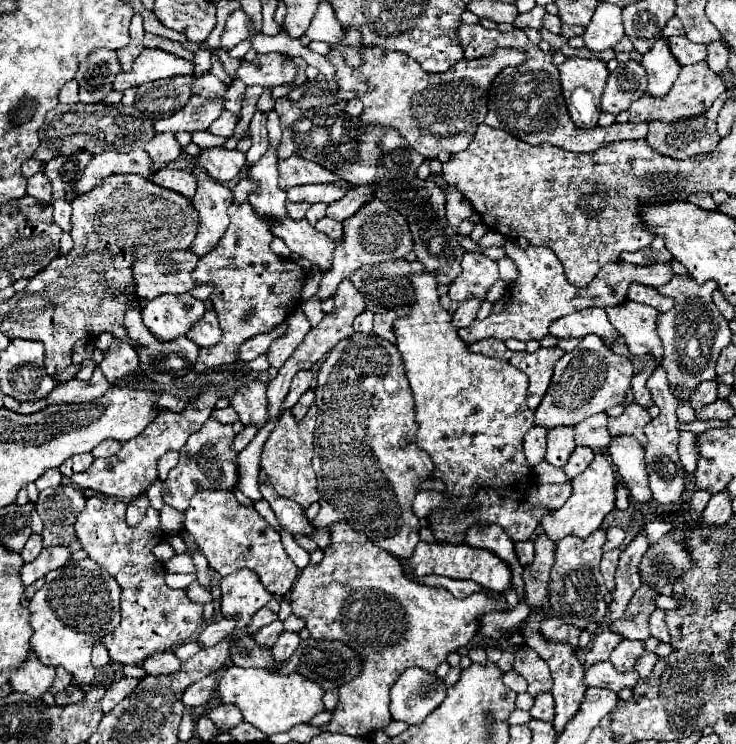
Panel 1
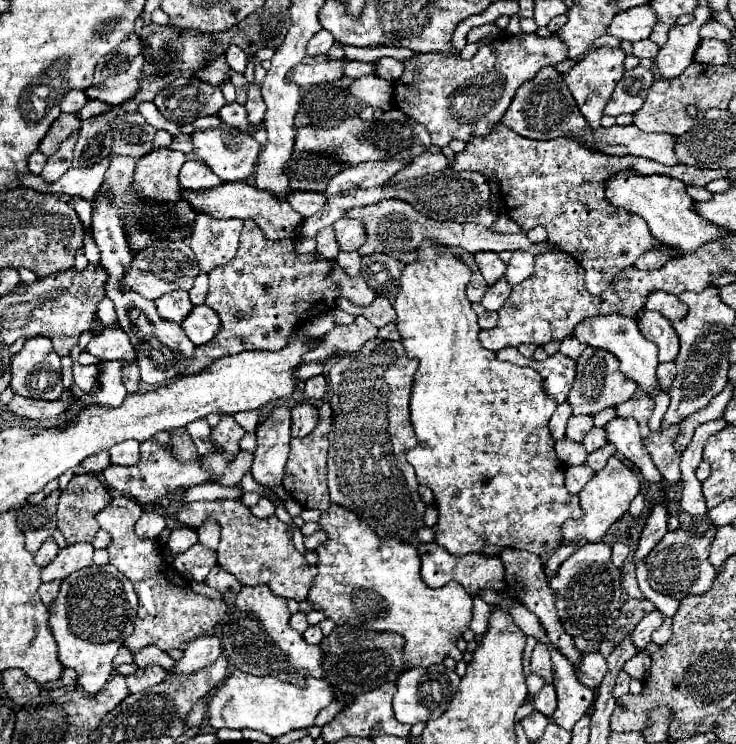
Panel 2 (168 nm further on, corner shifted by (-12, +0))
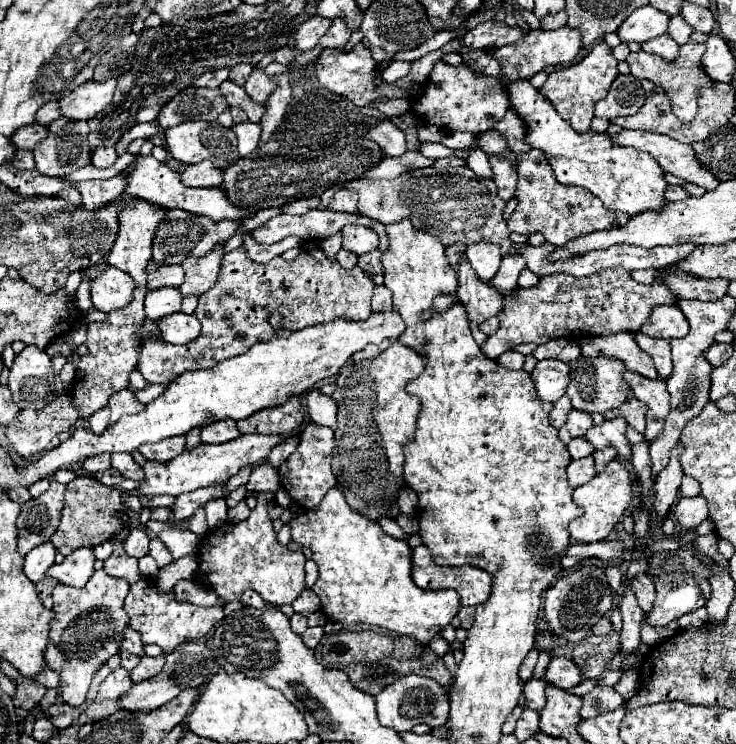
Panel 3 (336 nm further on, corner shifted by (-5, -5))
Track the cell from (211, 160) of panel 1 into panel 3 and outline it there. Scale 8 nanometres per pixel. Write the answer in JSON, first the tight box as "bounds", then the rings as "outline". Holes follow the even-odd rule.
{"bounds":[165,122,241,170],"outline":[[[183,122],[179,126],[165,130],[165,148],[171,156],[183,164],[197,164],[201,160],[211,160],[213,166],[225,170],[241,156],[237,154],[237,138],[231,128],[221,126],[219,122]]]}

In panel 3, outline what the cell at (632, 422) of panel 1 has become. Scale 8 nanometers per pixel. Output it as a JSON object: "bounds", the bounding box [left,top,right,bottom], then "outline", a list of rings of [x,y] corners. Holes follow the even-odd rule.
{"bounds":[603,398,645,434],"outline":[[[629,398],[625,404],[621,404],[619,408],[613,408],[613,410],[609,410],[609,412],[605,412],[603,416],[605,416],[607,420],[613,420],[613,418],[621,416],[621,418],[625,418],[627,424],[629,424],[631,428],[635,428],[639,434],[643,434],[643,430],[645,430],[645,404],[643,404],[641,400],[637,400],[637,398]]]}

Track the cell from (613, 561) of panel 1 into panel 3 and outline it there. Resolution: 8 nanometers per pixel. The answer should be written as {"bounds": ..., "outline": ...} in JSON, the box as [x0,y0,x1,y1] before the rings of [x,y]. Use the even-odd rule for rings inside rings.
{"bounds":[629,574,655,612],"outline":[[[637,574],[637,578],[631,578],[629,582],[635,598],[637,598],[637,604],[641,606],[641,610],[649,612],[651,606],[653,606],[653,600],[655,600],[655,588],[653,588],[653,582],[645,576],[645,574]]]}

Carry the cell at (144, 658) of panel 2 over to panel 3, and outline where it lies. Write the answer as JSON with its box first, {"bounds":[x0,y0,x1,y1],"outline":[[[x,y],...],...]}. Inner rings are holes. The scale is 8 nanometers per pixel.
{"bounds":[121,630,145,656],"outline":[[[125,630],[125,638],[121,642],[121,648],[127,650],[129,654],[135,654],[135,656],[145,656],[145,646],[141,644],[141,636],[135,632],[135,630]]]}

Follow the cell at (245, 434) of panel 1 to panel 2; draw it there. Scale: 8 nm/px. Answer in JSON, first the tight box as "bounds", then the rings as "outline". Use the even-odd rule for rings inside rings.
{"bounds":[216,451,252,487],"outline":[[[240,451],[238,457],[236,457],[236,461],[232,461],[232,463],[224,469],[224,473],[216,479],[216,483],[224,485],[224,487],[234,487],[234,485],[238,485],[240,479],[242,479],[242,475],[250,469],[250,465],[252,465],[252,453]]]}

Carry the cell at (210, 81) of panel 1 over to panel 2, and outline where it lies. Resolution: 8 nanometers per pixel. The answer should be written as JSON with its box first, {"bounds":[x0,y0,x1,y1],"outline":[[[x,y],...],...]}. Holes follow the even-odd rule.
{"bounds":[220,103,254,131],"outline":[[[228,103],[220,109],[220,119],[232,127],[238,127],[242,131],[252,131],[254,125],[248,121],[246,109],[240,103]]]}

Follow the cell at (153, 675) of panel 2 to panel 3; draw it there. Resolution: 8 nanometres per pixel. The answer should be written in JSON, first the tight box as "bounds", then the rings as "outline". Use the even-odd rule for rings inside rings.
{"bounds":[131,656,165,684],"outline":[[[143,656],[141,662],[131,670],[131,682],[137,684],[137,682],[141,682],[141,680],[153,678],[155,674],[161,672],[163,664],[165,664],[165,656],[161,656],[161,658],[149,658],[149,656]]]}

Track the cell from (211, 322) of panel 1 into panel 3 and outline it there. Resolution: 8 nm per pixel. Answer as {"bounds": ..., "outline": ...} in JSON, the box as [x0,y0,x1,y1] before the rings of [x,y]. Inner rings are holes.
{"bounds":[157,312,201,346],"outline":[[[183,312],[169,314],[169,316],[161,318],[157,322],[157,326],[161,328],[165,342],[179,344],[179,346],[195,340],[201,334],[201,324],[195,314],[183,314]]]}

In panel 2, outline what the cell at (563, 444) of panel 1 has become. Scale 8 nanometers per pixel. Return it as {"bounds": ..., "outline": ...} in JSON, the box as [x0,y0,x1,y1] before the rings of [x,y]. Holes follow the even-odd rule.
{"bounds":[566,415,594,443],"outline":[[[572,415],[568,419],[568,427],[566,427],[566,435],[576,441],[582,443],[584,435],[594,427],[594,417],[592,415]]]}

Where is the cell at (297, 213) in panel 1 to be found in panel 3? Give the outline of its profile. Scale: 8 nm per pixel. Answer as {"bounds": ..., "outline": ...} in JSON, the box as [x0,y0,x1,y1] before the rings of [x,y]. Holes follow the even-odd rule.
{"bounds":[281,196,319,214],"outline":[[[313,196],[313,198],[301,198],[301,200],[293,200],[293,202],[285,204],[281,208],[281,212],[285,212],[285,214],[305,214],[305,212],[317,208],[317,204],[319,204],[317,196]]]}

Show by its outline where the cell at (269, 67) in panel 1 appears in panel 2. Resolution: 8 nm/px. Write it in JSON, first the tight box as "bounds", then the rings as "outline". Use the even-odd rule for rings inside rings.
{"bounds":[292,55,348,85],"outline":[[[328,55],[309,56],[292,71],[292,81],[296,85],[320,85],[338,81],[344,77],[344,67],[348,59],[330,59]]]}

